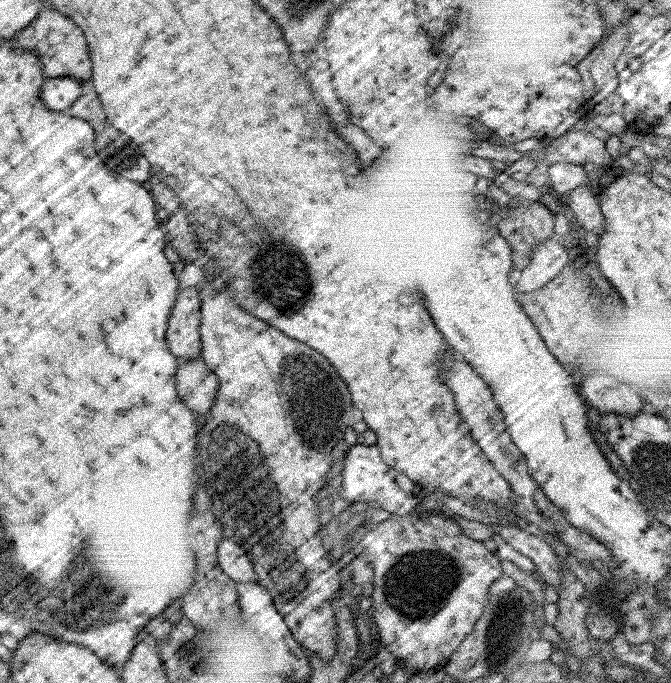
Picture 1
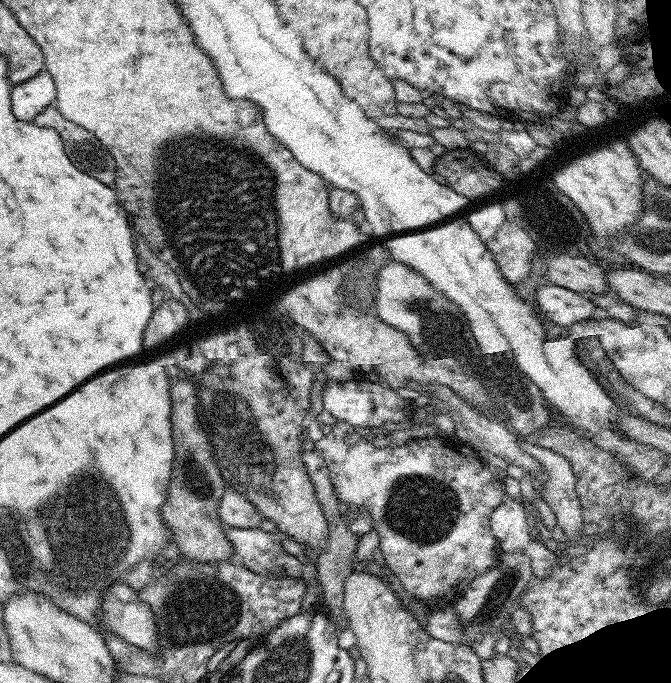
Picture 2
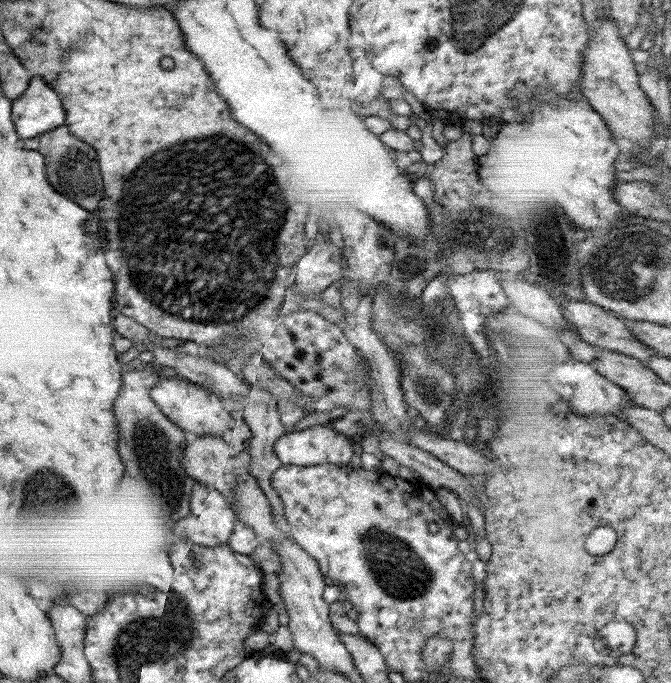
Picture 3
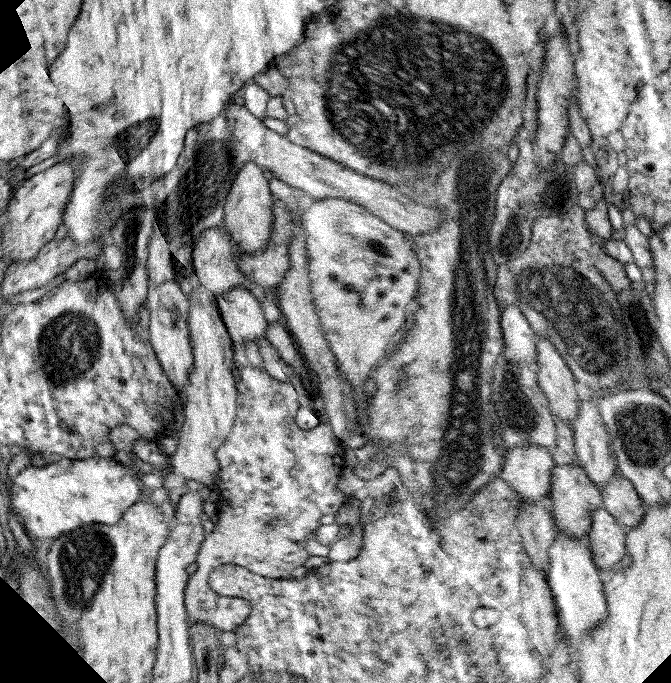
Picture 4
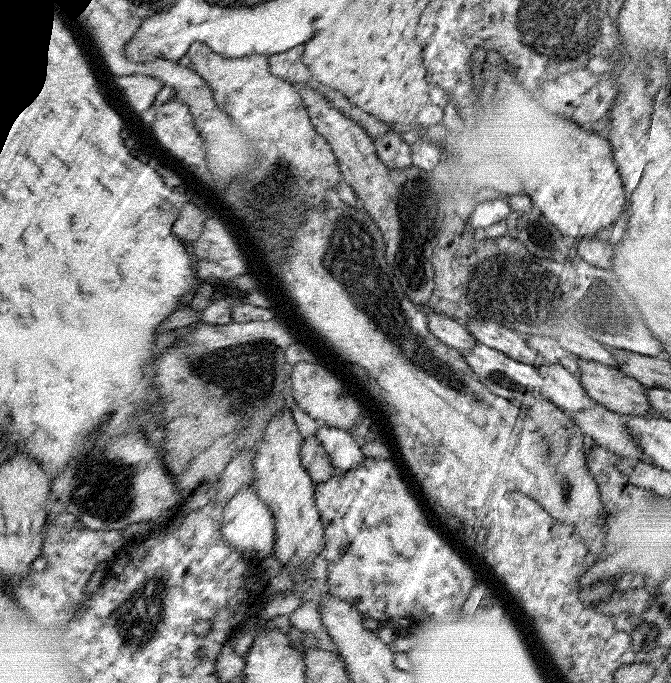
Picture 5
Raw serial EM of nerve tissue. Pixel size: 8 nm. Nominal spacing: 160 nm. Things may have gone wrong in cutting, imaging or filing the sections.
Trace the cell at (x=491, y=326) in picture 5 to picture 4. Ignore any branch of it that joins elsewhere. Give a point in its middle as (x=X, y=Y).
(x=556, y=381)

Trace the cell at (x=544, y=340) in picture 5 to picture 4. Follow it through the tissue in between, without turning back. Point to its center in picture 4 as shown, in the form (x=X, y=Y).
(x=596, y=458)

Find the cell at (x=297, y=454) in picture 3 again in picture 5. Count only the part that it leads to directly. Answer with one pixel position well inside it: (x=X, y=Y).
(x=343, y=450)

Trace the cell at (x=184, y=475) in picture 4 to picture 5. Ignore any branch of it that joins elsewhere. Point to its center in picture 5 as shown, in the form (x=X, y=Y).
(x=279, y=467)

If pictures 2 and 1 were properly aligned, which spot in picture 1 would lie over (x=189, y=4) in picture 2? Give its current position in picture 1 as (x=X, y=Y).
(x=237, y=3)

